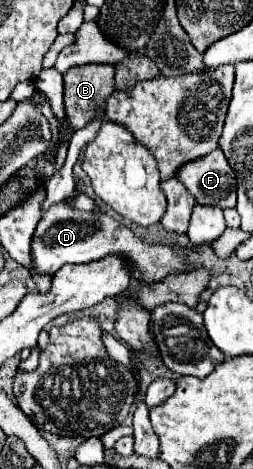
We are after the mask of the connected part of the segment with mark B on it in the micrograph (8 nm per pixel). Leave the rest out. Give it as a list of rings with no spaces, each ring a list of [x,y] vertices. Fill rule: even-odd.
[[[86,64],[70,68],[64,74],[64,108],[66,118],[74,130],[86,126],[96,110],[104,110],[106,98],[114,92],[114,64]]]

